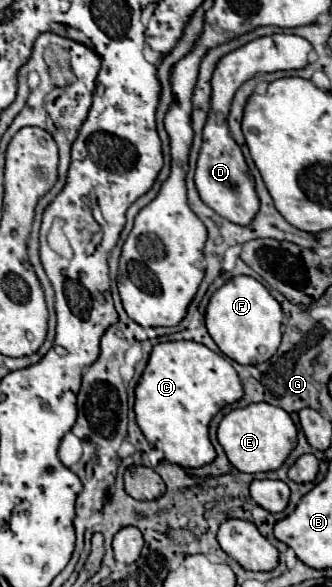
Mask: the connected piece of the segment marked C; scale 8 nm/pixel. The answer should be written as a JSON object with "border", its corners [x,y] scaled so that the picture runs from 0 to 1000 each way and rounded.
{"border":[[[482,583],[410,658],[410,722],[458,763],[494,770],[500,784],[548,797],[602,797],[651,780],[627,746],[639,709],[681,688],[729,678],[729,654],[693,613],[596,583]]]}

